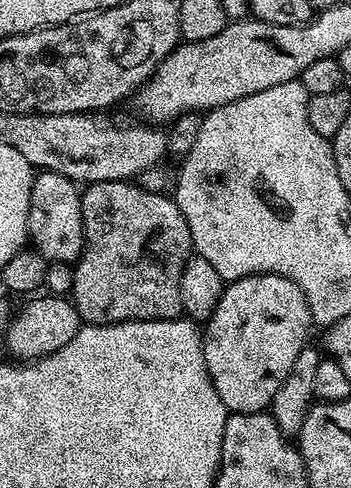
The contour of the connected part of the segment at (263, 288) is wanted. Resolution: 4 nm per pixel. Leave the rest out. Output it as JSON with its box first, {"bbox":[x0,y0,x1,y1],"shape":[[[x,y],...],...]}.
{"bbox":[202,273,312,413],"shape":[[[252,273],[231,282],[202,333],[208,374],[224,406],[233,413],[265,412],[312,328],[304,292],[290,279],[277,273]]]}

